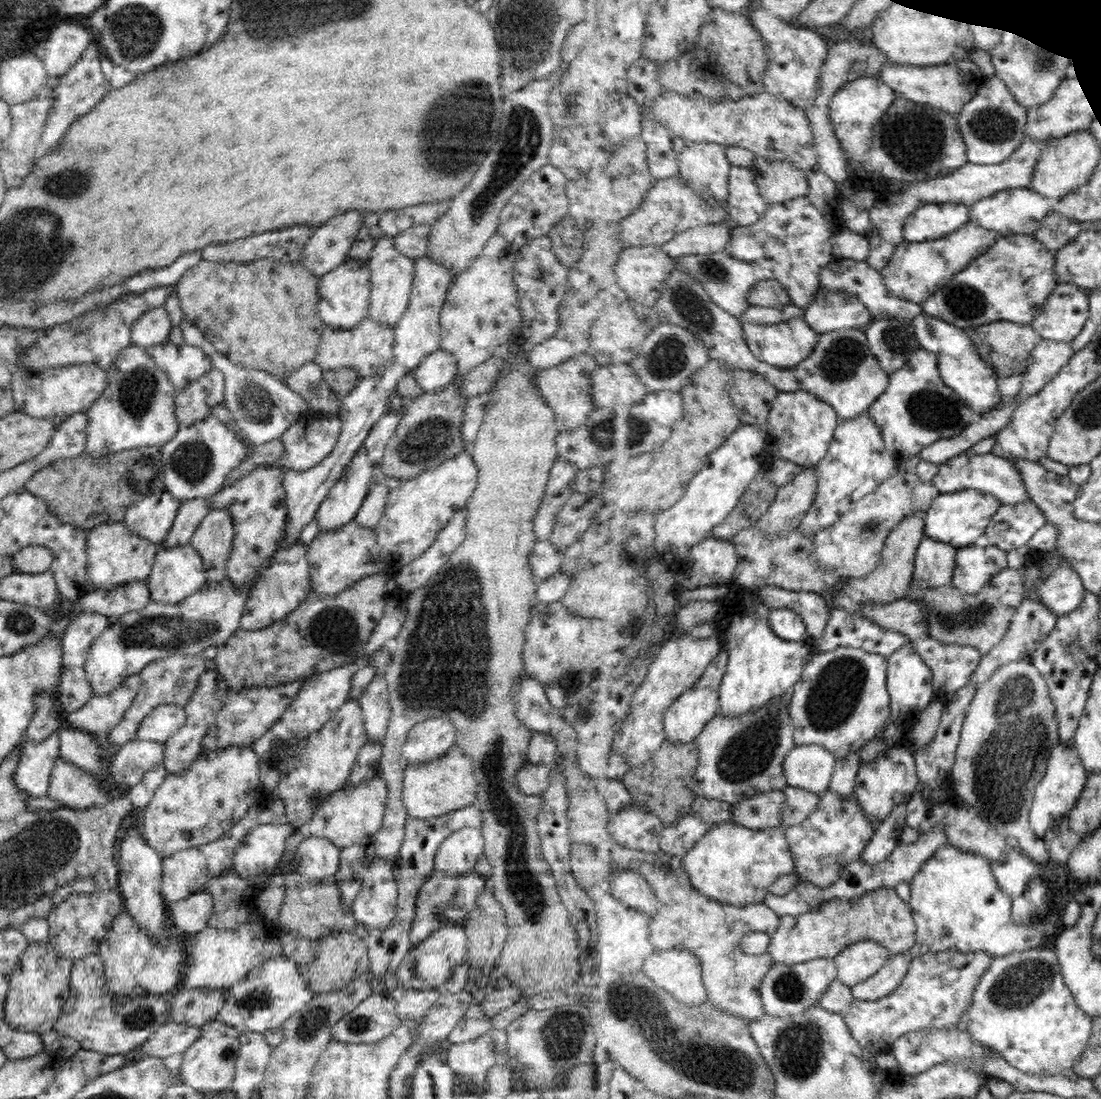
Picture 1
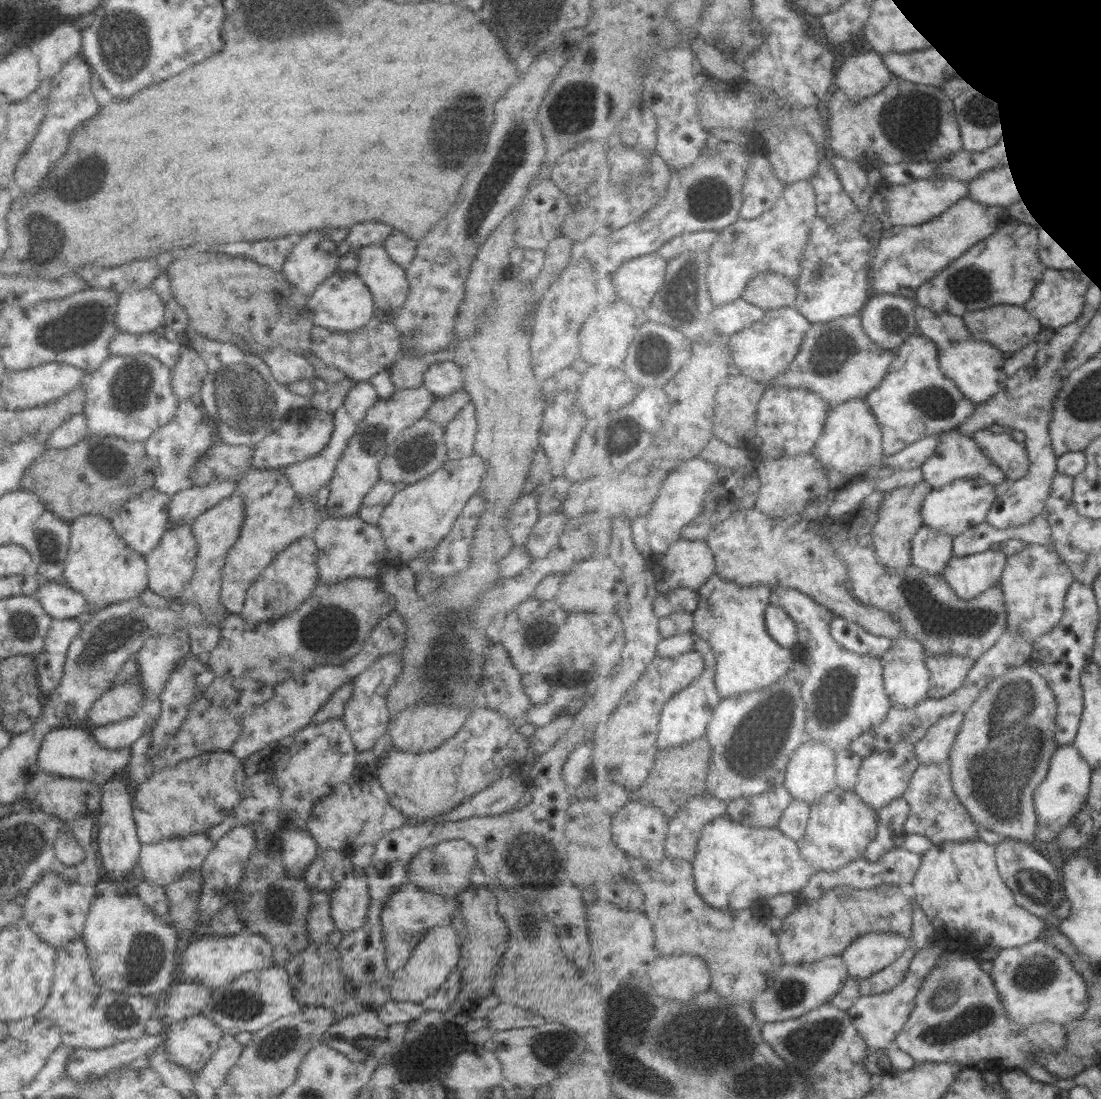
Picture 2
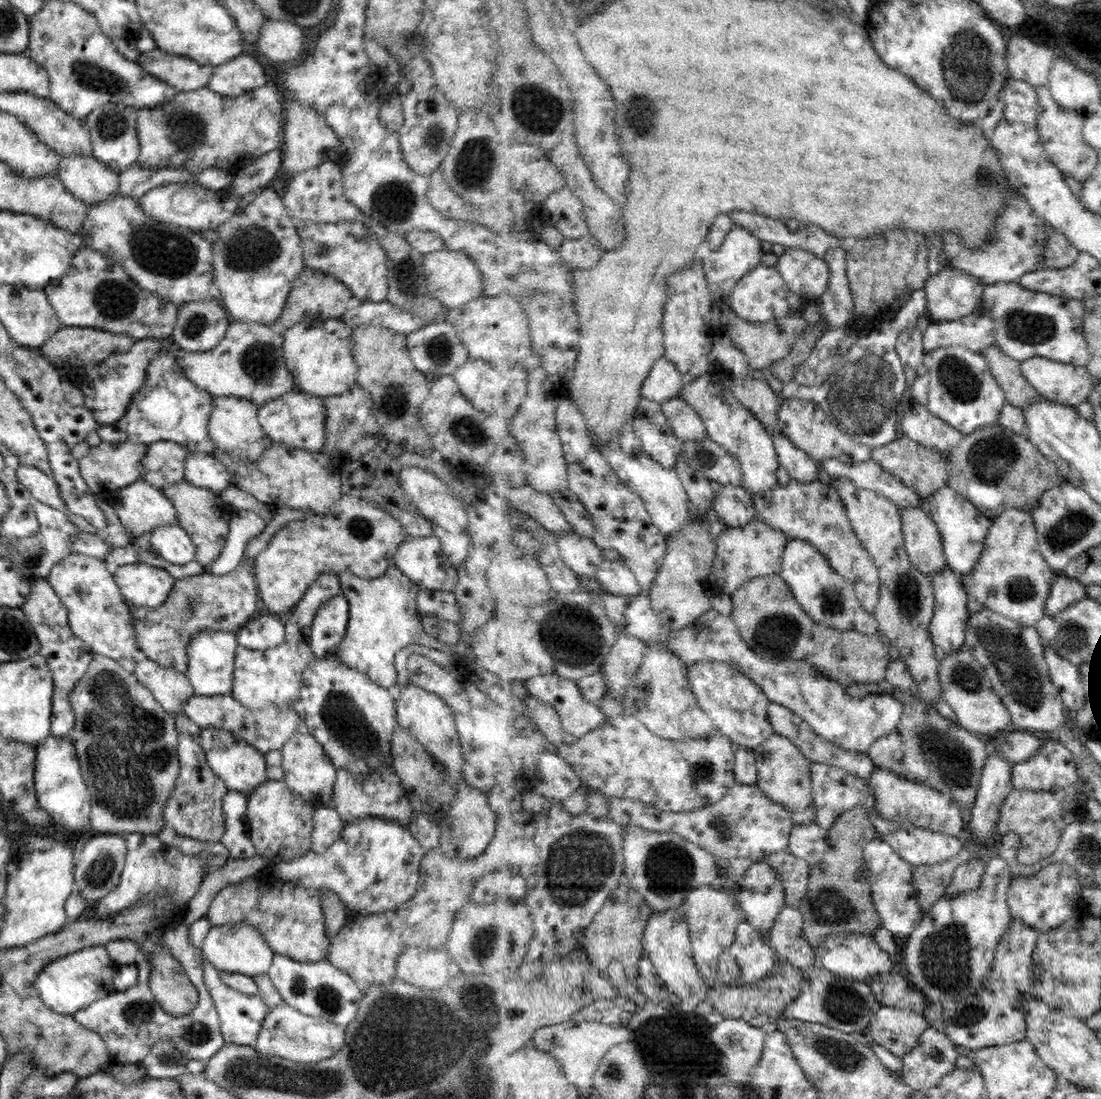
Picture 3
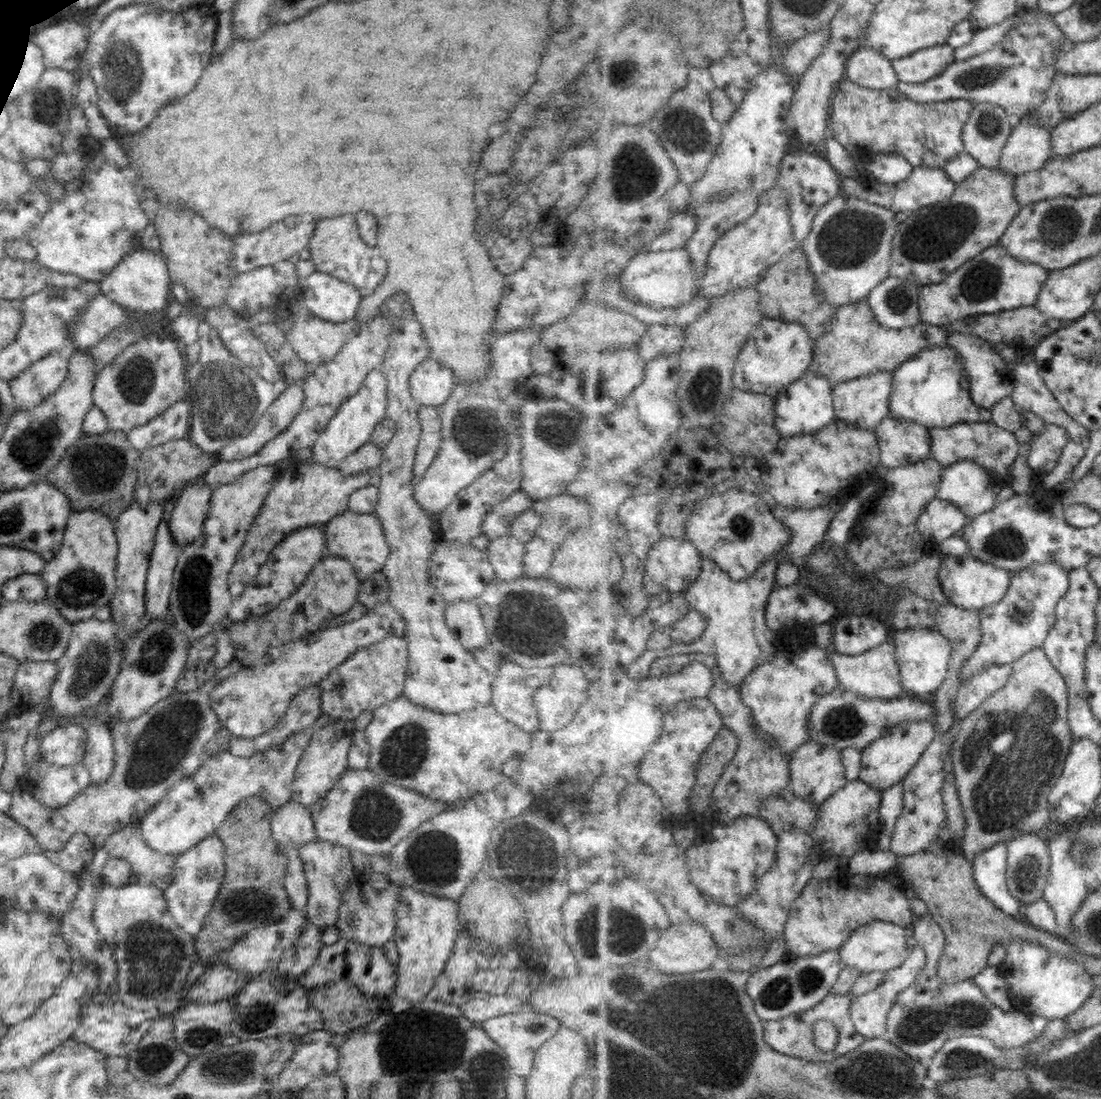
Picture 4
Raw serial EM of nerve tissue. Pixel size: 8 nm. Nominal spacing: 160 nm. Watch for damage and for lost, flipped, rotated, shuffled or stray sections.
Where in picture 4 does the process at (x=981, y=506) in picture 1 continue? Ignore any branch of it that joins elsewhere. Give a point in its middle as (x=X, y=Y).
(x=967, y=485)

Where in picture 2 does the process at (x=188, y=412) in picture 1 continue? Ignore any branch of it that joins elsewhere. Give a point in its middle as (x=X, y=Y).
(x=187, y=373)

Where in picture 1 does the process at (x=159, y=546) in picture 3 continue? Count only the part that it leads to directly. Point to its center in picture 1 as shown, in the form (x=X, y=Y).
(x=934, y=562)

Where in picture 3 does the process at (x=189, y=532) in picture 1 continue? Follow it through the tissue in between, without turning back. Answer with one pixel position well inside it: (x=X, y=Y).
(x=870, y=475)

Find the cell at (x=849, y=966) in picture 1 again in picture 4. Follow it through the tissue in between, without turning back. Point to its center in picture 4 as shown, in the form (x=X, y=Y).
(x=881, y=947)

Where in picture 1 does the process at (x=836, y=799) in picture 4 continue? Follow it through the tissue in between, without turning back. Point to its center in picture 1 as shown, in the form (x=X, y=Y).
(x=834, y=835)

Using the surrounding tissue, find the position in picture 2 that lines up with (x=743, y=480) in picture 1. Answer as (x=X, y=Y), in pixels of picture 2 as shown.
(x=721, y=488)

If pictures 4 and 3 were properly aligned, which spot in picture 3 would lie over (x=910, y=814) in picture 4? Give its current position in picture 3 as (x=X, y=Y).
(x=219, y=809)

